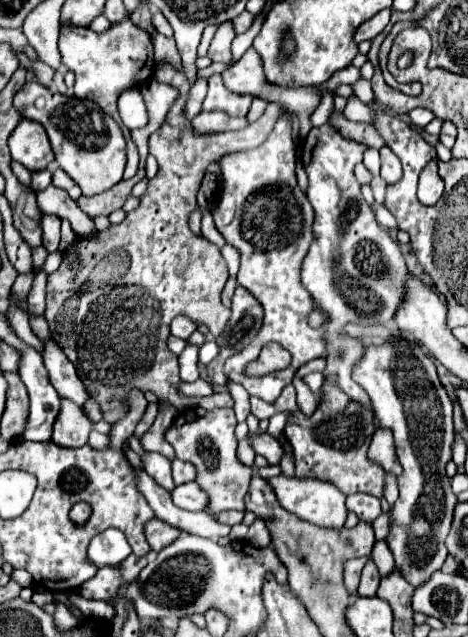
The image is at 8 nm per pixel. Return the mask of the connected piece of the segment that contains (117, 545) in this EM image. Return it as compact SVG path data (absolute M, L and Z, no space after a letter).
M107 528L97 534L87 548L87 560L93 566L119 564L125 556L129 556L129 544L123 532L115 528Z

